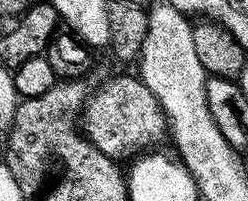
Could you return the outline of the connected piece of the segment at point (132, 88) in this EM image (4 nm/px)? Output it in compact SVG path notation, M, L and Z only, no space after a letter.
M141 77L114 78L106 82L98 91L87 97L86 105L80 115L80 130L85 134L87 140L100 152L104 152L109 158L115 160L130 160L139 152L149 151L157 142L167 141L168 119L162 105L156 100L156 96L143 84Z

